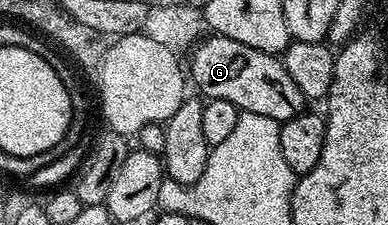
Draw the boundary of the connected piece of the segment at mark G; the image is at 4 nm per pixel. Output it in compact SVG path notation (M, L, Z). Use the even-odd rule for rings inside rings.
M218 34L208 36L209 38L204 37L194 45L191 68L189 67L190 81L195 82L200 90L198 93L204 99L228 100L231 104L235 104L242 113L254 112L259 116L271 116L271 120L279 123L291 120L297 114L306 113L307 99L303 96L303 92L299 92L299 84L295 84L295 80L291 80L284 61L278 55L260 52L258 49L240 44L237 40L231 40L230 37Z

